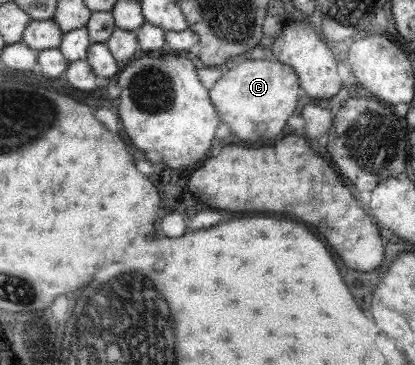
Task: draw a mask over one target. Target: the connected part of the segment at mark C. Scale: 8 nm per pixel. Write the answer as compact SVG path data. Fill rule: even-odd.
M267 57L263 61L245 60L233 65L229 71L222 69L221 79L215 82L213 89L208 90L208 94L213 97L213 105L217 105L217 113L221 113L221 121L229 125L233 135L247 141L257 141L271 139L283 129L289 115L295 111L299 84L292 66Z

